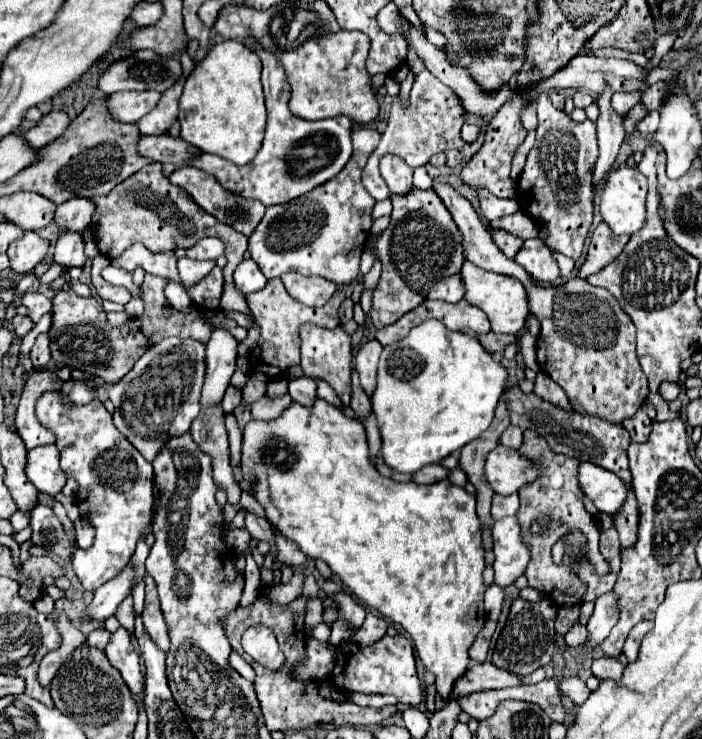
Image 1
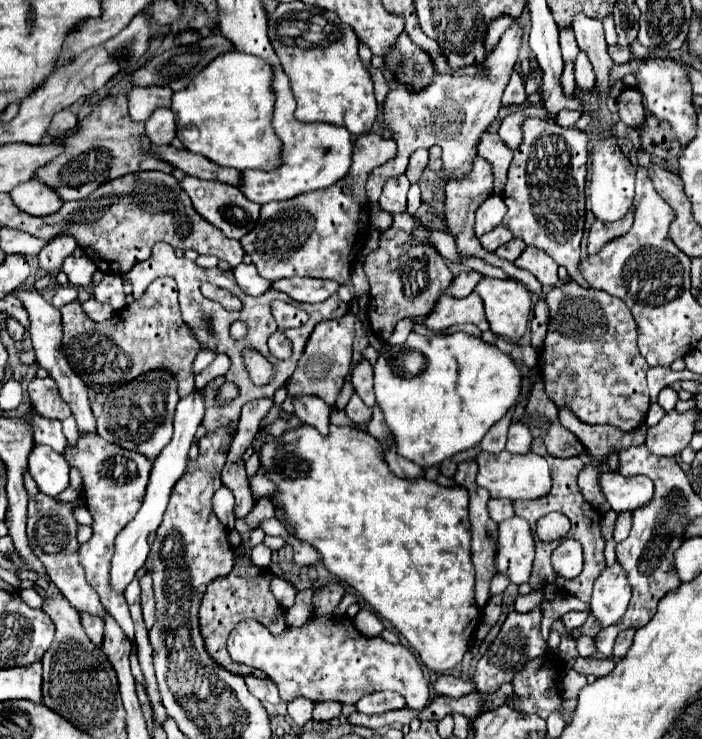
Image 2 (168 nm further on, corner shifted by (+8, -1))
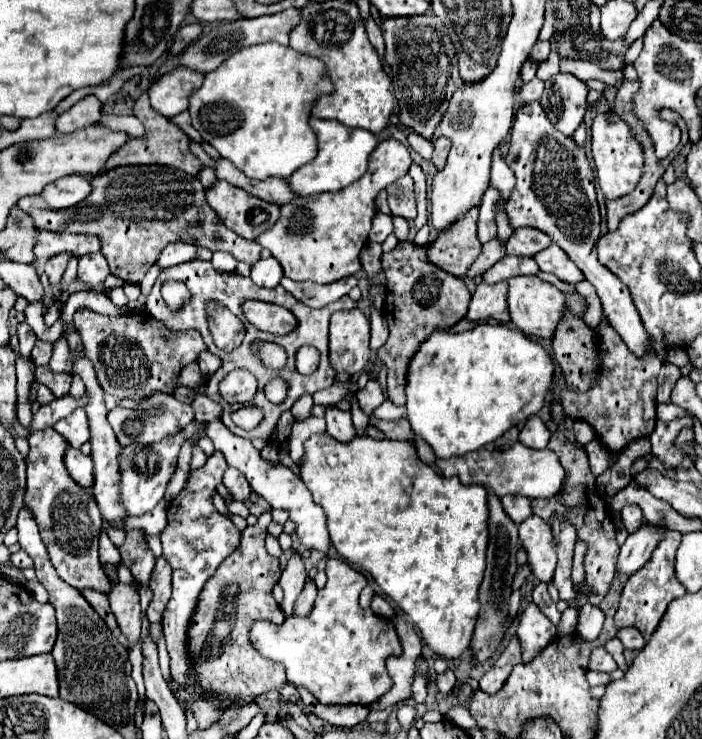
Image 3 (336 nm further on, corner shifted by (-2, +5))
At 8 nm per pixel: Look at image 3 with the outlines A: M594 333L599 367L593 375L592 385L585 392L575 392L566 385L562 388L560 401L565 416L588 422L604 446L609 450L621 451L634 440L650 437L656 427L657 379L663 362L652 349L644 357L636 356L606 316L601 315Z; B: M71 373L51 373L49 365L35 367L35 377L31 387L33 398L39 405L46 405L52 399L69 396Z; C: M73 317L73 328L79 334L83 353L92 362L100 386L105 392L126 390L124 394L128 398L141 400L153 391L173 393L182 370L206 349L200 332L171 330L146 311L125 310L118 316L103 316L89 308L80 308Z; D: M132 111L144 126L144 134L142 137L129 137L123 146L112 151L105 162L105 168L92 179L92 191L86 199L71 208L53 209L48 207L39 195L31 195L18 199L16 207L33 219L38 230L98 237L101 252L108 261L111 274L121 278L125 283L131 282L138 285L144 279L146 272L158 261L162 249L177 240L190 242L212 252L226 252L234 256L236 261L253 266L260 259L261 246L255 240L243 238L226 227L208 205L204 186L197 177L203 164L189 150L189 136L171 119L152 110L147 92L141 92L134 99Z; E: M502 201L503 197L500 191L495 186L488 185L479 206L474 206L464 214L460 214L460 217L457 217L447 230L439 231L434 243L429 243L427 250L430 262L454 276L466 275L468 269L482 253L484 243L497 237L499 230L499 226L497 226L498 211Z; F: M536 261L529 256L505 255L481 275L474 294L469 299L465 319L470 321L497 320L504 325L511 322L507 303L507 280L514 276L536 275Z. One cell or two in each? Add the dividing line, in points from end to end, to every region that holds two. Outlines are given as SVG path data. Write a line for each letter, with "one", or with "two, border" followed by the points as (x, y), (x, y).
A: one
B: two, border (34, 377), (45, 386), (55, 398)
C: one
D: two, border (99, 175), (120, 165), (162, 164), (182, 169), (196, 177)
E: two, border (479, 206), (476, 232), (477, 238), (482, 245)
F: two, border (479, 281), (485, 284), (495, 283), (500, 280), (506, 281)

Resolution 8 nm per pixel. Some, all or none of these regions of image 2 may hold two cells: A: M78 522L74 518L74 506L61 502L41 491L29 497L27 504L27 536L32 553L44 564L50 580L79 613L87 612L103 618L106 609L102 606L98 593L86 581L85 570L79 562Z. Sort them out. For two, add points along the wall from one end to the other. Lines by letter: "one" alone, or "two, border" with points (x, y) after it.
A: one

